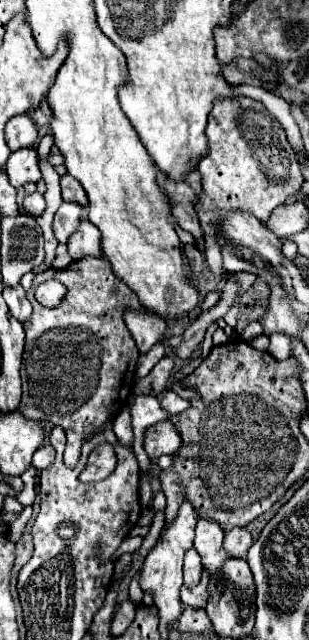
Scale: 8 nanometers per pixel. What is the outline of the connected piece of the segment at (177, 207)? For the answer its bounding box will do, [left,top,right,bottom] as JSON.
[164,171,204,241]

